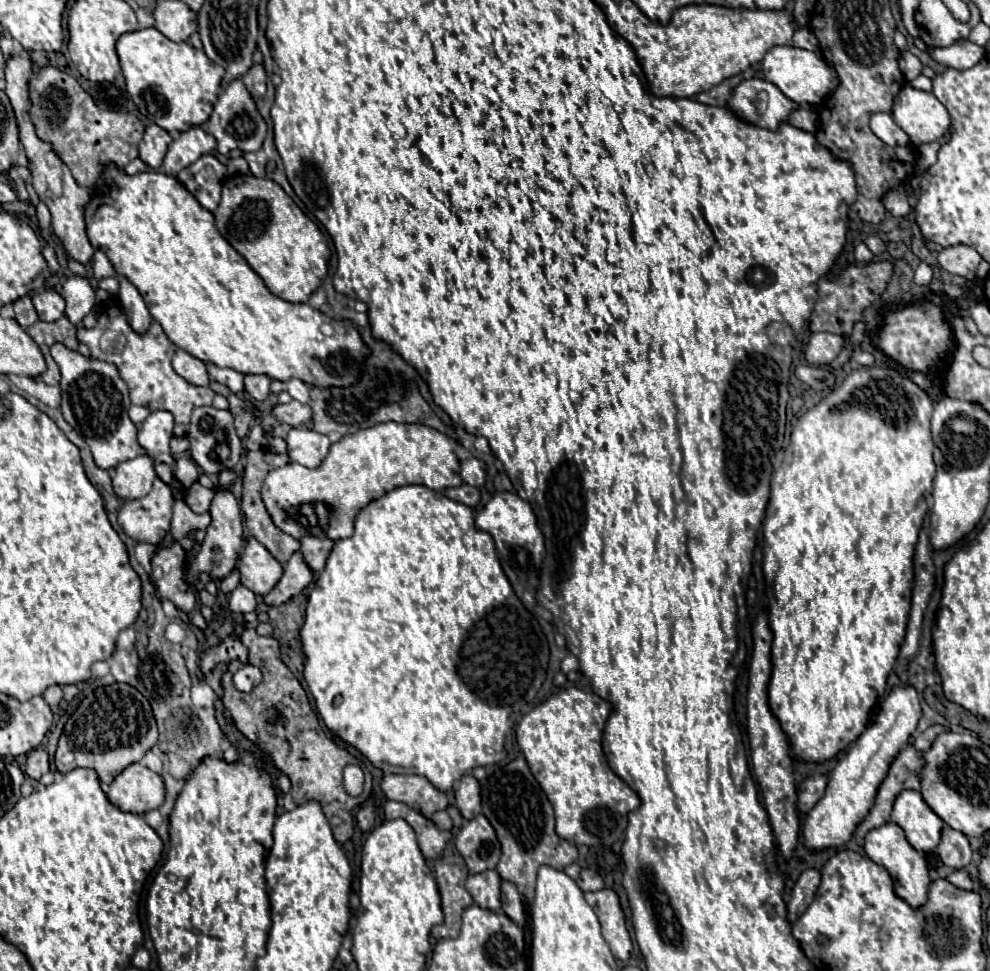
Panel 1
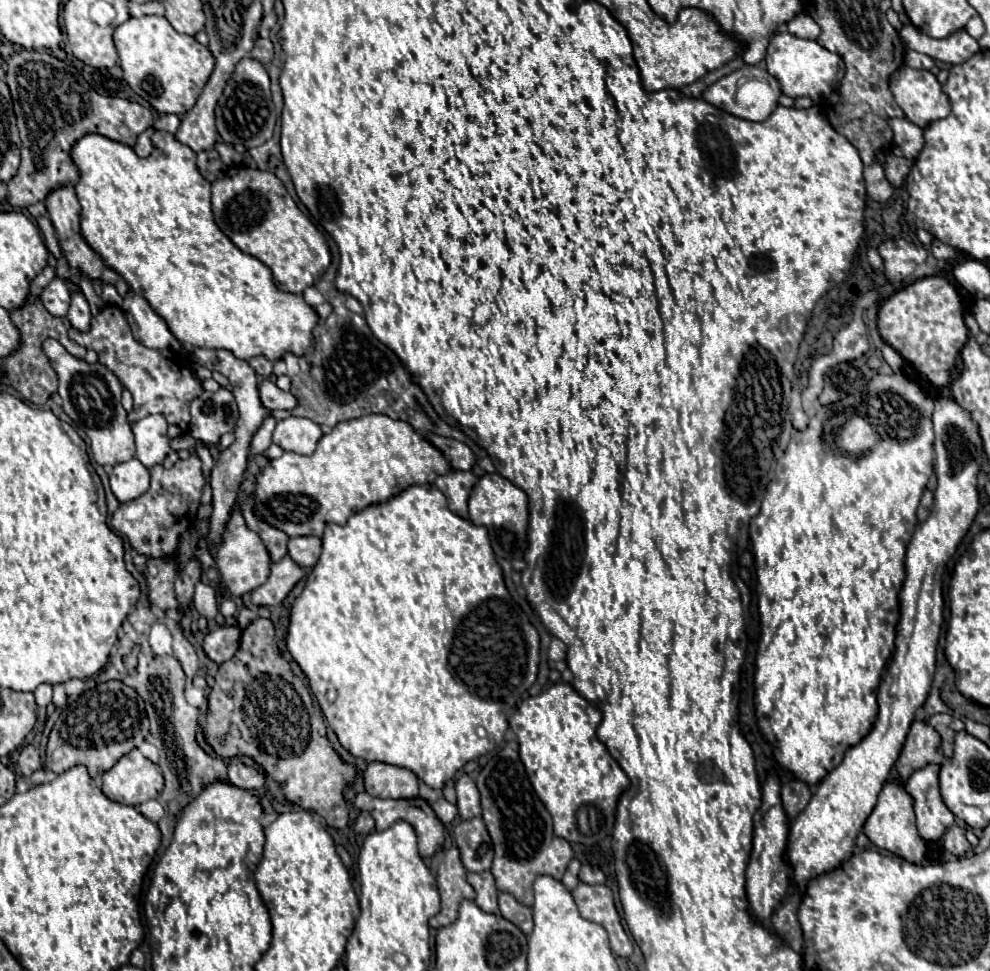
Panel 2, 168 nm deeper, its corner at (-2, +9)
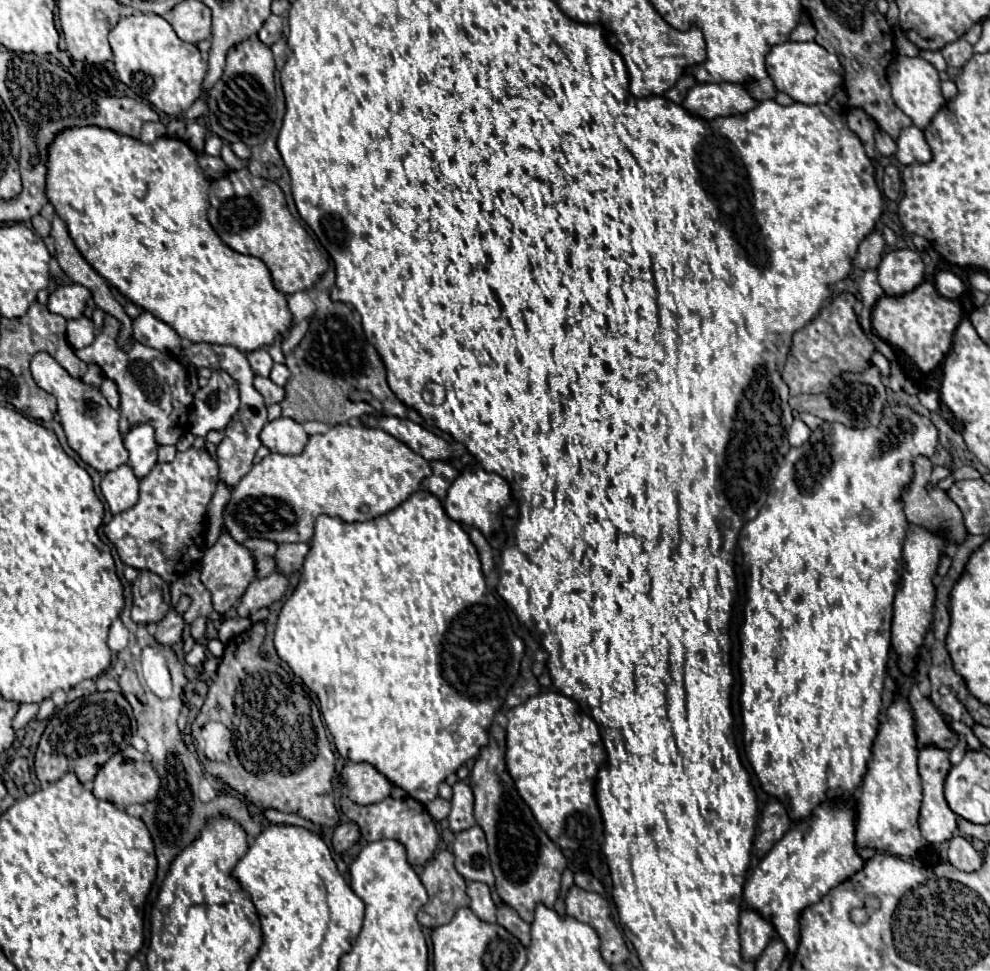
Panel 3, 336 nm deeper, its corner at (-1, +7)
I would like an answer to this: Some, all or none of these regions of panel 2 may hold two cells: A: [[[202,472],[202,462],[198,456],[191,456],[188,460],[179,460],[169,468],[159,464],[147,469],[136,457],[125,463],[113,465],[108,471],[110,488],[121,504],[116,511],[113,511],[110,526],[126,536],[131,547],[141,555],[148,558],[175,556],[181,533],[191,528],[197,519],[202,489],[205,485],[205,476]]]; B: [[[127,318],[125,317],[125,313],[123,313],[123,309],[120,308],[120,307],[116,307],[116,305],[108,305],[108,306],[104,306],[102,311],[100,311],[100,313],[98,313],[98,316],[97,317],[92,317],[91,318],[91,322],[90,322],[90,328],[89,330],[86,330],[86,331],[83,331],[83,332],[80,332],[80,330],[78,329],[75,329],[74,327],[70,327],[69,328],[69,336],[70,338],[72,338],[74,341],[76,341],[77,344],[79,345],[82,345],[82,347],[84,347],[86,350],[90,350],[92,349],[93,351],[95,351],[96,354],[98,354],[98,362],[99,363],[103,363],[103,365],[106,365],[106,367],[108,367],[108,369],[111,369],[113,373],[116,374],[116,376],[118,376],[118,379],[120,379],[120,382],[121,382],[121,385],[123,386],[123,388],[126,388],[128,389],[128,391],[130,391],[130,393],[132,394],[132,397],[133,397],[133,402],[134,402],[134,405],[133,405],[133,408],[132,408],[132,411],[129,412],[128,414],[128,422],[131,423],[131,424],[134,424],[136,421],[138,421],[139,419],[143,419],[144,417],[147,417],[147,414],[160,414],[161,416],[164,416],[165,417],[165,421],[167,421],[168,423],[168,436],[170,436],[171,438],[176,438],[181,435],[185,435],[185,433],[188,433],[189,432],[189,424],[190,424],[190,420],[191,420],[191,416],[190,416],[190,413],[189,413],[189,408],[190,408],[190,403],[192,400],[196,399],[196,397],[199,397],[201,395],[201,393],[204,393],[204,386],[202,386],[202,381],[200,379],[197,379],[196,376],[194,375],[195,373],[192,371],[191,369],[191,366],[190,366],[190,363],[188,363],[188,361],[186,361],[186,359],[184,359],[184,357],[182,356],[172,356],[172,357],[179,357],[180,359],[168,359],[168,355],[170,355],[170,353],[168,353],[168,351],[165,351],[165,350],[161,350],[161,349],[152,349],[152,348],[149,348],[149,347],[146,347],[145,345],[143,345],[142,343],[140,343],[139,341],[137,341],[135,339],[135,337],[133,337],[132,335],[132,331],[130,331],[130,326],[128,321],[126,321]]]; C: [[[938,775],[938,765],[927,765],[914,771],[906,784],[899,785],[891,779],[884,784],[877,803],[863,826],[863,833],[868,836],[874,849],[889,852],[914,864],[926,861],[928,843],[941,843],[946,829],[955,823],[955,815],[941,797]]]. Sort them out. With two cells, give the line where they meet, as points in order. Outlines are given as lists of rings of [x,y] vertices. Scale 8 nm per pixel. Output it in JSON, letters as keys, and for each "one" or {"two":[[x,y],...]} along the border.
{"A":{"two":[[149,469],[150,479],[147,489],[137,497],[121,504]]},"B":"one","C":{"two":[[903,785],[905,792],[911,799],[915,827],[918,833],[928,842]]}}

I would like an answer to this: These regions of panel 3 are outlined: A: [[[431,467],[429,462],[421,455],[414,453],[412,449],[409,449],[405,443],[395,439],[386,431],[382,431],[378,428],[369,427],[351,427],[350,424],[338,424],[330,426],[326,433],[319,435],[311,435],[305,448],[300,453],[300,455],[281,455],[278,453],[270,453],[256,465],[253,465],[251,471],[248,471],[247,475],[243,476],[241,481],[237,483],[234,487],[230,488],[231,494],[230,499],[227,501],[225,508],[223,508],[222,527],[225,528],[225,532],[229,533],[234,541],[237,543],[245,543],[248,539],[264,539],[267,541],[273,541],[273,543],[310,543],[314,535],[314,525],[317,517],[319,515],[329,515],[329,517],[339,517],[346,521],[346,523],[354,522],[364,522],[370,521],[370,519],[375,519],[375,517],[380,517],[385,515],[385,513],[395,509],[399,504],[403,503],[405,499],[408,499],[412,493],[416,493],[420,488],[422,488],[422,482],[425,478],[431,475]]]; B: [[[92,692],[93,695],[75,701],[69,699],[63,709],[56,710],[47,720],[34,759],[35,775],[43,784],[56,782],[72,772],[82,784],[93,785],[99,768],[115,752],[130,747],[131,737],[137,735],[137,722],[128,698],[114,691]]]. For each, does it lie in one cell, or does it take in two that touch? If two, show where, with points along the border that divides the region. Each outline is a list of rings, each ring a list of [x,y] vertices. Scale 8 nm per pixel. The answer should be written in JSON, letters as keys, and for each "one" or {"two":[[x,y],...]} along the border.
{"A":"one","B":"one"}

